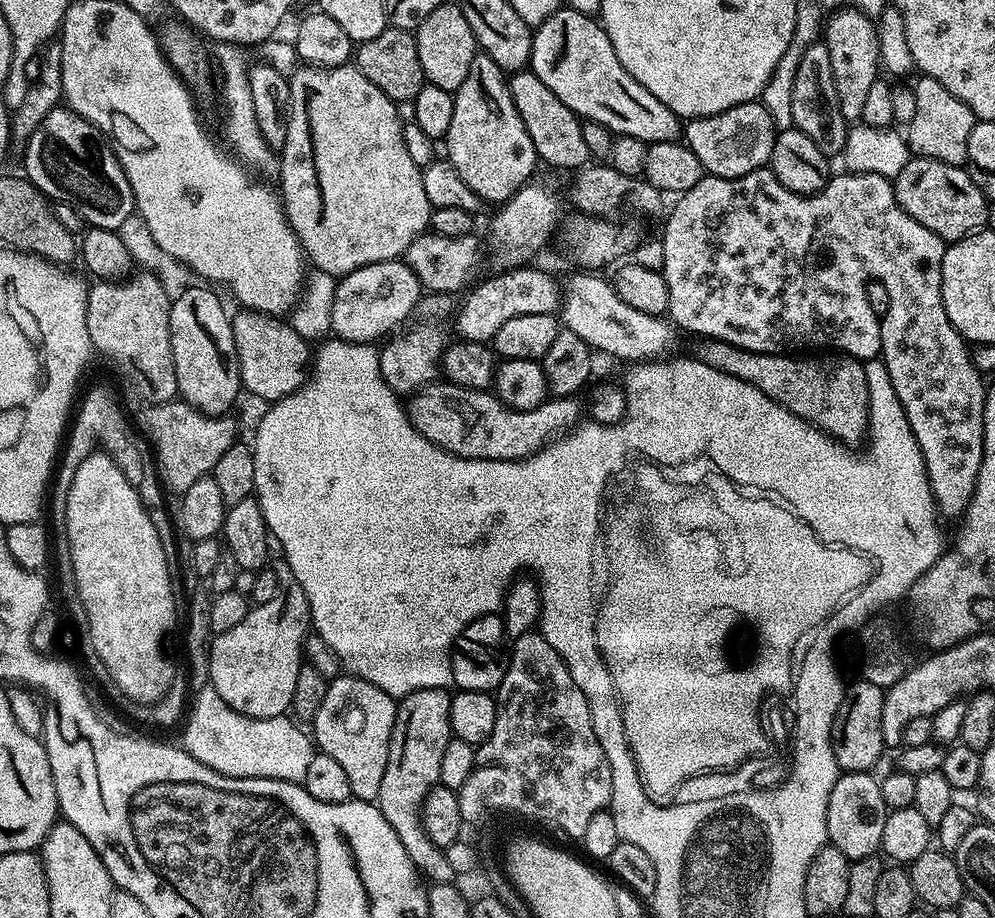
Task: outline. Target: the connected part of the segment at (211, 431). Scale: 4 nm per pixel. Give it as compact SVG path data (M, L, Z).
M183 399L167 400L161 404L145 403L144 409L137 414L135 423L140 423L139 431L144 431L143 439L152 443L152 452L156 471L160 477L160 483L169 493L182 494L186 490L190 490L190 486L194 486L194 482L198 482L203 476L209 475L214 470L214 466L218 462L218 458L222 458L222 454L226 454L226 450L230 450L230 446L237 443L236 424L231 420L231 415L208 416L205 412L199 412L192 404L185 404Z

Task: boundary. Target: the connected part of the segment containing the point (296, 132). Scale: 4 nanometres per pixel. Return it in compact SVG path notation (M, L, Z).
M349 62L337 68L309 68L307 66L297 67L296 73L289 79L290 86L290 126L286 130L286 142L279 153L280 174L278 177L279 195L282 197L284 212L288 215L288 224L291 225L296 237L300 240L305 257L310 261L313 269L325 272L334 277L342 277L358 270L367 264L374 262L386 262L403 257L405 250L414 242L414 238L425 235L432 223L432 203L426 198L426 190L422 190L421 165L415 164L406 151L404 141L404 124L396 113L397 101L386 98L366 74L362 74L356 68L355 63Z

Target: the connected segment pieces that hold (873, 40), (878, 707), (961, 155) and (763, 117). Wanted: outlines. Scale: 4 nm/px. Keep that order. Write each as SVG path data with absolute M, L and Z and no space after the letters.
M836 10L827 17L823 25L822 42L830 50L834 90L838 106L842 110L842 118L846 122L859 121L870 86L874 86L882 72L877 25L855 10Z
M863 678L857 684L849 683L844 689L844 697L838 706L832 728L834 758L841 773L866 772L875 769L880 755L886 751L882 738L882 706L885 689Z
M926 75L919 77L920 81L914 84L912 93L914 94L914 118L906 126L906 139L908 147L915 155L925 156L938 162L947 164L959 164L961 166L968 163L968 151L966 142L970 142L970 130L978 123L976 115L942 82L936 82L934 78Z
M751 100L713 116L694 116L683 125L682 140L702 162L705 173L718 178L738 178L771 161L777 128L763 104Z

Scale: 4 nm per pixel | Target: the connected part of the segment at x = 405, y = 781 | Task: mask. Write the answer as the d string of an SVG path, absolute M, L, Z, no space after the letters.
M443 688L418 690L403 697L396 705L394 734L390 738L390 758L386 758L386 774L382 774L382 790L378 790L378 805L382 818L390 822L398 842L410 854L410 862L425 881L432 884L451 884L457 874L450 866L444 849L434 846L424 829L422 810L426 794L440 783L442 753L446 742L454 737L450 726L452 696Z

